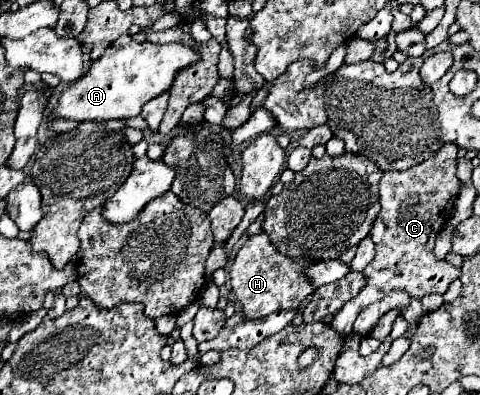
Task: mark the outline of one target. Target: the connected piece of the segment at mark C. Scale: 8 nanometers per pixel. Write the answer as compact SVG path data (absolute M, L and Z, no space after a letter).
M448 143L420 165L406 171L384 173L380 181L380 211L370 231L376 245L376 255L362 271L368 277L366 287L354 299L350 299L330 323L338 337L344 339L350 335L358 313L370 303L380 301L392 289L404 289L410 293L410 297L424 297L430 293L446 293L448 285L460 277L458 267L436 259L432 253L434 241L452 215L454 201L460 191L460 181L456 177L456 153L458 147Z

